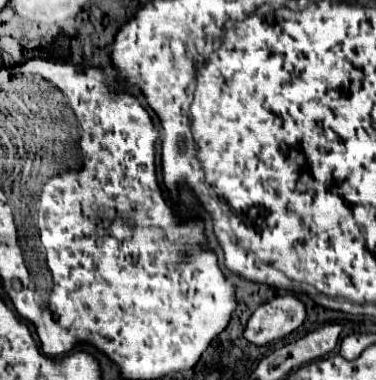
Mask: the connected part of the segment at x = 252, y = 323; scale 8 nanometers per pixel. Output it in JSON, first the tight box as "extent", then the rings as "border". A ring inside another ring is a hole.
{"extent":[244,292,304,346],"border":[[[286,292],[254,310],[244,328],[244,338],[250,344],[264,346],[294,332],[304,322],[304,318],[304,304],[292,292]]]}

